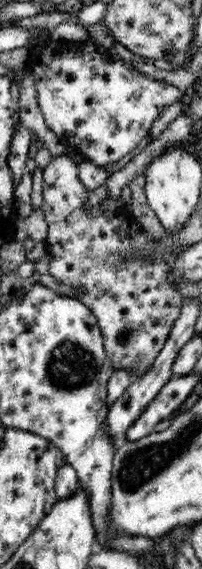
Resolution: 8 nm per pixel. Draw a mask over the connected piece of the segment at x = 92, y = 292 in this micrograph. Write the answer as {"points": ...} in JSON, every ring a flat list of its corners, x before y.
{"points":[[51,156,42,177,45,205,41,208,48,224,45,241,53,255,49,274,72,288,85,288,79,298,73,298,81,300,97,317,113,371,135,370,131,374,137,379,159,357,185,302,169,282,172,265,128,209,102,213,99,205,85,207,87,190,82,189,79,164,71,157]]}

